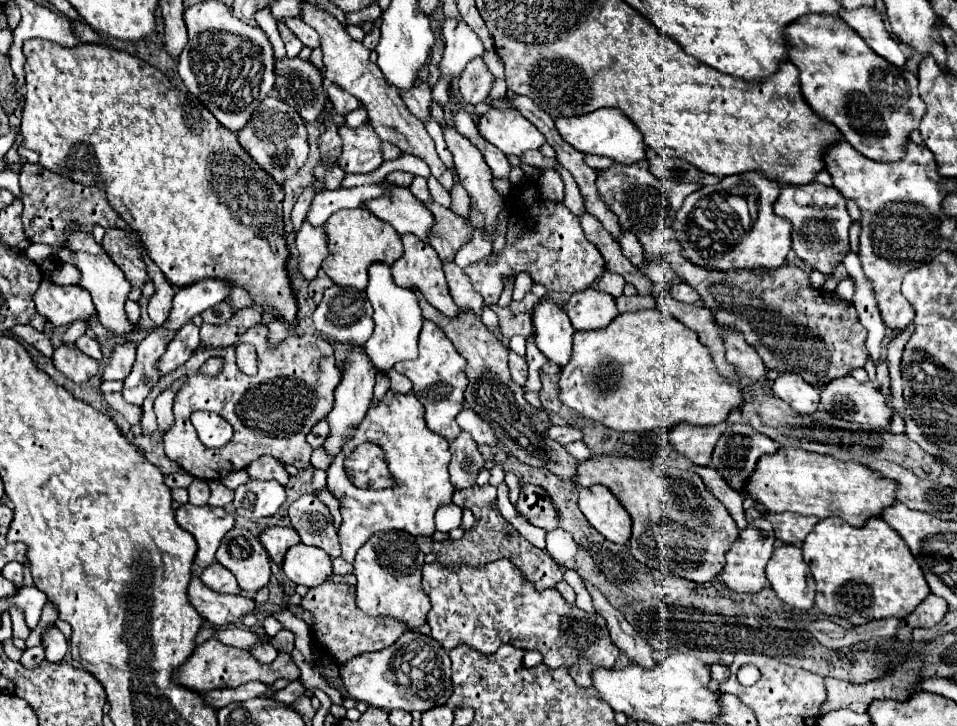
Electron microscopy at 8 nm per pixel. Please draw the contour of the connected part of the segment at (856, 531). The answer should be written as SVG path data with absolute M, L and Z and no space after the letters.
M836 516L824 518L806 536L802 544L802 556L816 580L816 608L820 608L826 616L846 618L852 626L860 626L870 620L882 620L888 616L906 618L930 594L922 568L914 560L908 544L904 544L902 536L882 518L870 518L862 528L854 528Z

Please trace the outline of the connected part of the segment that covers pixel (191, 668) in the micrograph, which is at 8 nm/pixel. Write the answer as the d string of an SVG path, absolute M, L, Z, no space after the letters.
M210 638L202 646L194 648L192 656L180 666L180 672L176 672L176 684L184 684L184 688L188 686L194 692L206 692L206 690L216 690L216 688L236 688L240 684L254 682L254 680L264 682L264 684L274 684L278 678L286 678L290 682L300 678L300 670L292 662L290 654L280 652L274 664L260 664L246 650L224 646L216 638Z

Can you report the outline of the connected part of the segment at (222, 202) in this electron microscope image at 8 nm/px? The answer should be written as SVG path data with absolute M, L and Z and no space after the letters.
M28 40L28 42L24 42L24 56L26 56L26 64L24 64L26 104L24 104L20 128L24 134L24 146L40 154L40 164L44 168L48 168L56 174L68 176L70 180L76 180L84 186L102 188L108 196L108 202L118 212L118 216L134 232L140 234L140 240L142 240L148 256L152 258L152 262L156 262L160 266L160 270L164 272L166 280L172 286L182 288L182 286L188 286L188 284L194 284L194 282L200 282L206 278L224 280L232 286L242 286L244 290L248 290L254 306L260 306L260 312L268 312L274 318L280 318L288 324L298 322L296 320L298 304L296 304L296 296L294 296L294 290L290 284L288 268L286 268L290 250L286 246L286 232L284 232L284 222L282 222L284 190L276 180L272 180L272 176L268 176L268 172L260 170L258 164L248 156L248 152L240 146L236 132L228 132L228 128L224 128L224 126L218 128L218 120L208 112L208 108L204 108L204 104L200 104L200 100L196 100L196 96L192 96L188 92L184 94L182 90L174 88L162 72L158 72L144 60L130 56L128 52L114 50L114 48L110 50L100 44L80 44L76 48L64 48L64 46L52 44L48 40Z

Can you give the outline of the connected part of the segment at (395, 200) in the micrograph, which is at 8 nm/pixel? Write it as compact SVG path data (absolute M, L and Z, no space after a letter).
M392 186L396 192L392 196L378 196L376 200L368 200L364 206L374 216L378 216L382 222L390 224L400 236L414 234L420 240L426 240L430 234L430 228L434 224L432 214L420 200L416 200L408 188Z

